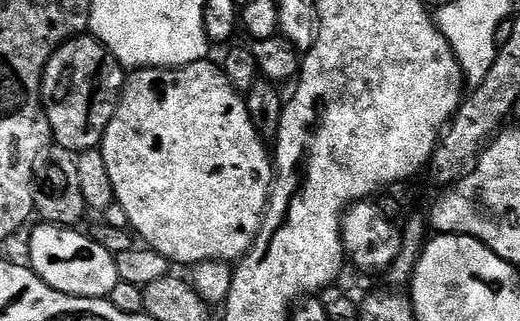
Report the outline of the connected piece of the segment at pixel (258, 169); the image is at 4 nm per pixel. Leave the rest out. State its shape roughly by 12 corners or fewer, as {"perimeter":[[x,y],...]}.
{"perimeter":[[218,62],[126,80],[102,153],[172,264],[248,254],[277,172]]}

